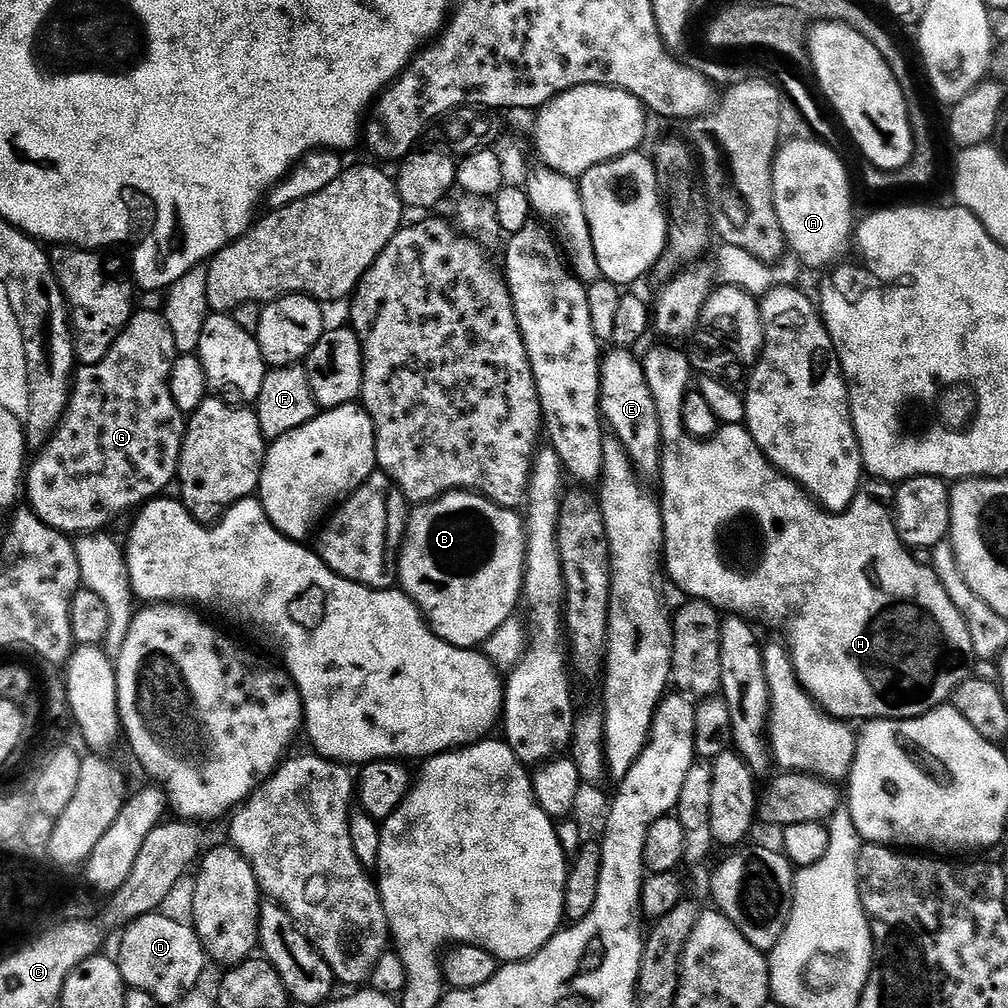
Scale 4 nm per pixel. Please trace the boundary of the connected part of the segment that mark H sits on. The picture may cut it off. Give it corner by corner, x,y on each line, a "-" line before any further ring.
664,408
662,412
664,412
664,416
660,420
660,443
662,445
662,451
660,454
660,471
658,473
660,488
664,491
664,497
661,495
658,500
660,511
664,517
664,551
662,553
662,560
666,565
666,572
668,568
669,574
672,575
673,582
685,592
683,595
693,600
705,600
706,602
710,602
721,613
747,618
752,622
761,620
762,623
769,624
772,628
777,628
777,630
785,636
783,639
786,641
788,655
792,658
792,665
796,671
797,678
800,680
800,685
811,694
813,700
815,700
825,712
829,712
831,716
836,717
838,720
845,722
857,722
856,720
860,720
859,722
867,722
869,720
905,720
906,718
918,718
922,714
926,714
935,708
945,707
945,705
951,701
957,686
959,686
963,680
967,680
970,675
969,664
973,659
970,630
966,626
962,614
958,614
958,608
954,606
954,602
950,602
950,598
946,595
946,590
942,590
942,584
938,582
934,570
927,563
919,564
919,562
912,557
915,555
913,555
900,540
900,535
898,534
898,530
894,523
893,513
889,511
889,509
887,512
878,501
871,500
870,497
864,496
865,494
857,495
856,499
852,501
852,505
848,507
845,512
825,512
795,480
792,480
789,476
779,472
779,470
764,457
764,451
754,442
754,438
748,433
747,427
745,427
744,424
725,424
717,428
716,433
712,436
700,439
690,435
684,428
684,423
682,422
682,408

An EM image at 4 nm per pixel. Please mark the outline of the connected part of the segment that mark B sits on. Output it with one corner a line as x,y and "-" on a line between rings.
457,490
446,492
442,496
437,496
435,500
428,501
427,504
418,504
411,509
407,517
407,527
404,530
404,542
400,545
400,559
398,561
398,584
399,587
410,597
424,619
428,621
429,628
438,638
442,638
448,644
453,644
459,648
475,649
483,645
491,638
500,626
506,621
513,619
516,603
521,603
522,587
524,584
524,521
519,511
506,508
488,497
474,491

